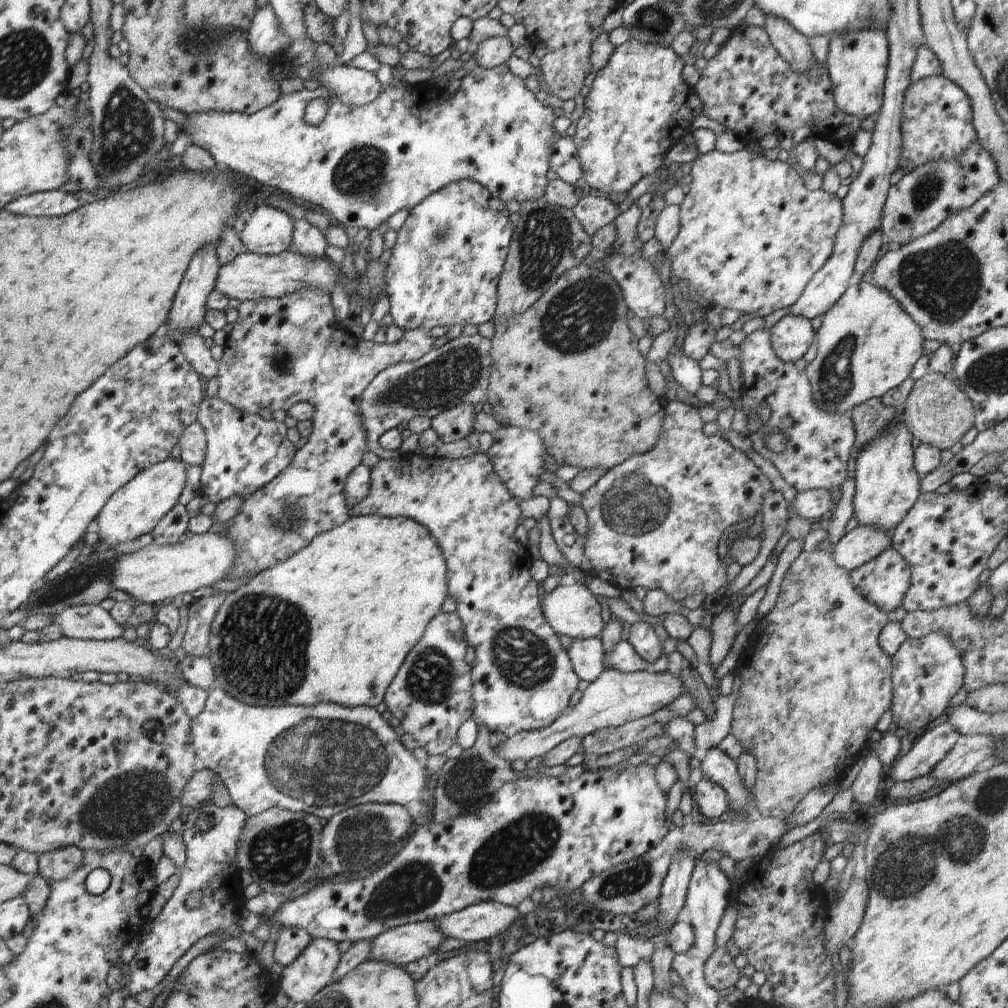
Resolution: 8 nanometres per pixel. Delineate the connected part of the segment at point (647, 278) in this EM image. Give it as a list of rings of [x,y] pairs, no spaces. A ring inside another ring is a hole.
[[[633,205],[624,213],[620,214],[614,220],[614,228],[616,228],[616,240],[611,247],[615,248],[614,252],[610,252],[602,264],[602,268],[607,271],[622,290],[625,304],[631,315],[640,318],[646,322],[651,318],[663,318],[666,310],[666,292],[662,282],[657,274],[652,260],[642,258],[643,243],[638,240],[637,227],[641,220],[641,209]]]

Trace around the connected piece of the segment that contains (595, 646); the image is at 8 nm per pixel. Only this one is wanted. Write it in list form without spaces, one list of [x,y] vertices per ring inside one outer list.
[[[600,638],[572,640],[566,651],[574,673],[586,682],[598,680],[604,669],[605,647]]]

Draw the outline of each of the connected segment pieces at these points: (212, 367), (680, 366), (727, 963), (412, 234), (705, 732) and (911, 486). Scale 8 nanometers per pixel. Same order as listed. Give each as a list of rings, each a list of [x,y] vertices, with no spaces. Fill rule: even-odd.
[[[188,330],[180,342],[182,355],[188,360],[200,378],[212,380],[219,372],[219,362],[214,360],[206,340],[198,334],[198,330]]]
[[[672,346],[666,361],[670,362],[671,374],[676,386],[696,396],[696,392],[702,388],[703,370],[699,364],[694,360],[690,360],[690,358],[686,358],[680,352],[680,348],[676,348],[676,346]]]
[[[728,947],[714,950],[714,954],[706,960],[704,966],[704,978],[710,988],[724,990],[733,988],[741,978],[740,970],[736,968]]]
[[[466,179],[430,194],[409,212],[410,216],[398,231],[398,240],[384,272],[393,324],[404,331],[429,332],[442,326],[473,324],[478,327],[492,320],[496,314],[499,276],[504,271],[513,234],[506,203],[493,198],[478,182]]]
[[[737,694],[720,695],[713,701],[716,709],[716,716],[712,720],[696,725],[694,728],[694,750],[698,755],[703,754],[709,749],[718,747],[718,744],[732,734],[732,718],[734,704],[738,700]]]
[[[892,422],[886,434],[880,434],[860,450],[851,466],[855,478],[853,518],[858,525],[876,526],[891,534],[920,498],[920,476],[915,470],[912,440],[902,422]]]

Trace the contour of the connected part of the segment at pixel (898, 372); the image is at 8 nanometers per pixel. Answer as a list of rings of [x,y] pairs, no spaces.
[[[854,279],[842,298],[824,314],[822,326],[816,335],[818,355],[807,364],[805,370],[812,386],[812,400],[822,410],[838,415],[849,414],[854,406],[866,400],[881,398],[888,390],[909,378],[914,364],[923,356],[925,340],[920,326],[902,310],[886,288],[859,279]]]

